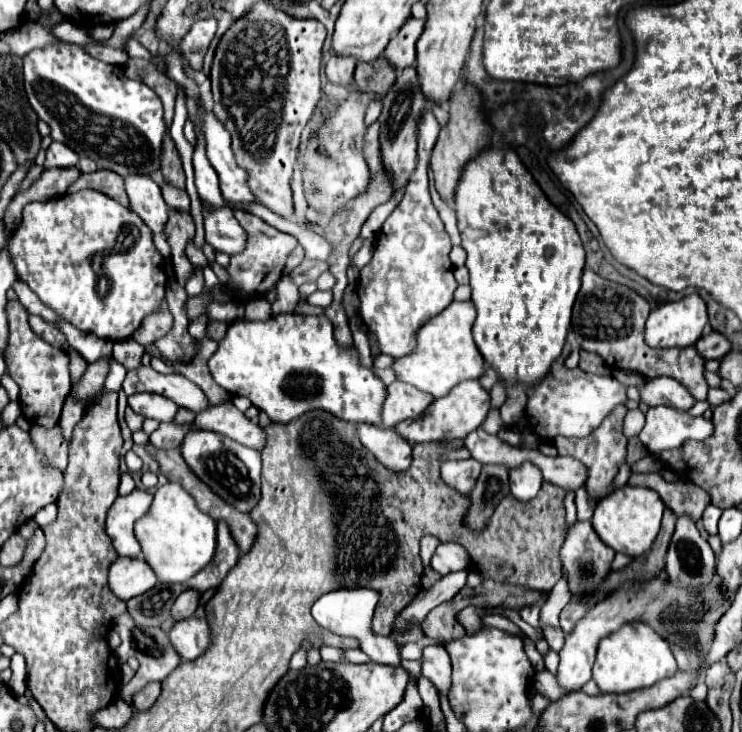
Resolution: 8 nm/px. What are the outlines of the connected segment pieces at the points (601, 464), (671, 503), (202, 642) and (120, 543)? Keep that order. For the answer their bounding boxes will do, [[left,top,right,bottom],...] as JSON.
[[555,405,627,501],[629,473,711,521],[169,617,211,661],[107,489,153,557]]

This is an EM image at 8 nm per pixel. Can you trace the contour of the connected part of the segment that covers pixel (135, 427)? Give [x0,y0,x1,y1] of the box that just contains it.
[125,407,143,431]

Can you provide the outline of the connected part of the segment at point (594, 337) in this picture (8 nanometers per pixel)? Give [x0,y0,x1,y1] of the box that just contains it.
[571,269,709,401]

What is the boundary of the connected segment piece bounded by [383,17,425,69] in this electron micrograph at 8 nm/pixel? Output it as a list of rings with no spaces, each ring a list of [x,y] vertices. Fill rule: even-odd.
[[[409,17],[407,23],[395,33],[395,39],[391,39],[391,43],[385,49],[385,57],[397,67],[397,69],[405,69],[407,65],[413,65],[415,61],[415,43],[423,31],[423,21]]]

